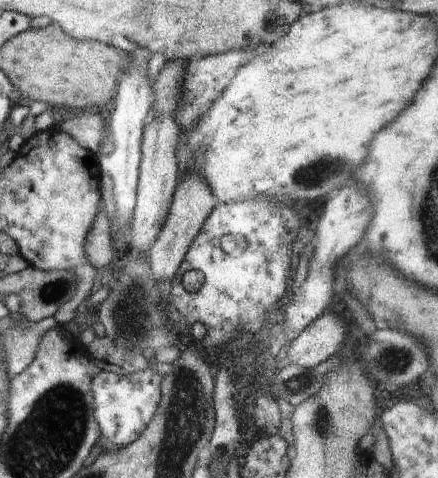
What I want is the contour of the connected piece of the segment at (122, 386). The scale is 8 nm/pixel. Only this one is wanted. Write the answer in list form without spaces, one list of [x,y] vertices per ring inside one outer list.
[[[152,368],[141,370],[131,376],[117,375],[111,371],[100,371],[90,385],[93,394],[93,415],[98,423],[102,452],[111,451],[133,443],[146,430],[162,398],[161,382],[164,375]]]

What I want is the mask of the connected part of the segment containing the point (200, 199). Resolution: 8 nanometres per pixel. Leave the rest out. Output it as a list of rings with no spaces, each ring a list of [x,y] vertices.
[[[198,173],[180,175],[180,181],[176,187],[167,219],[149,248],[153,276],[160,283],[169,282],[176,274],[179,266],[184,262],[184,257],[194,238],[201,231],[202,225],[217,203],[217,198],[211,193],[211,188]]]

